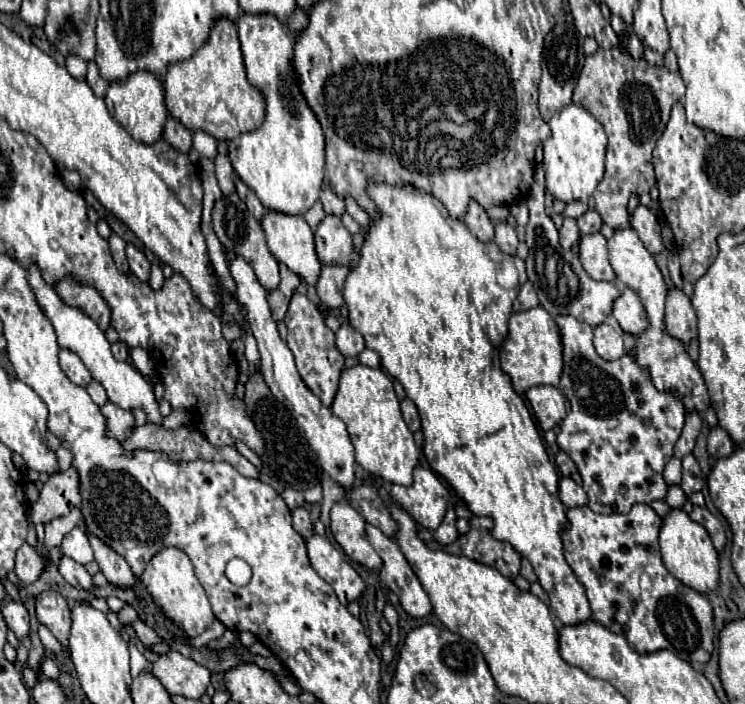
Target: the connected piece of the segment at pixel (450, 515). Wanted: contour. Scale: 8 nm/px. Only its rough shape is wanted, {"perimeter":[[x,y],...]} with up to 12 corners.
{"perimeter":[[446,510],[434,540],[442,546],[458,538],[456,512]]}

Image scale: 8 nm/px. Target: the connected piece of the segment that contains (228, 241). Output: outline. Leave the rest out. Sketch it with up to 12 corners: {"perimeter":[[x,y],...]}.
{"perimeter":[[236,192],[216,202],[214,232],[254,268],[266,290],[280,284],[279,263],[260,222]]}

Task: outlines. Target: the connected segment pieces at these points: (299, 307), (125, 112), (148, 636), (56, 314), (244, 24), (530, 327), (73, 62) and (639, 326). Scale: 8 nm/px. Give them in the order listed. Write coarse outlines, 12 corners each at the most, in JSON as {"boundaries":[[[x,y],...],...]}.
{"boundaries":[[[298,292],[284,322],[304,384],[330,404],[344,356],[318,308]],[[152,72],[112,82],[104,100],[132,138],[152,144],[166,120]],[[142,620],[132,624],[144,646],[160,642],[160,638]],[[36,264],[28,282],[54,324],[116,406],[162,426],[152,384],[112,356],[104,332],[64,304]],[[244,14],[258,130],[228,144],[234,172],[268,210],[318,200],[324,132],[272,14]],[[536,306],[514,312],[498,348],[512,388],[558,386],[560,332]],[[78,56],[66,58],[66,70],[76,80],[86,78],[86,62]],[[630,288],[620,290],[612,314],[638,336],[648,328],[644,306]]]}

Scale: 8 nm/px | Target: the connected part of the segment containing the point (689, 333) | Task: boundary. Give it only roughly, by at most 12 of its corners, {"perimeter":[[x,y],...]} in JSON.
{"perimeter":[[682,288],[666,298],[666,332],[688,344],[696,310]]}

